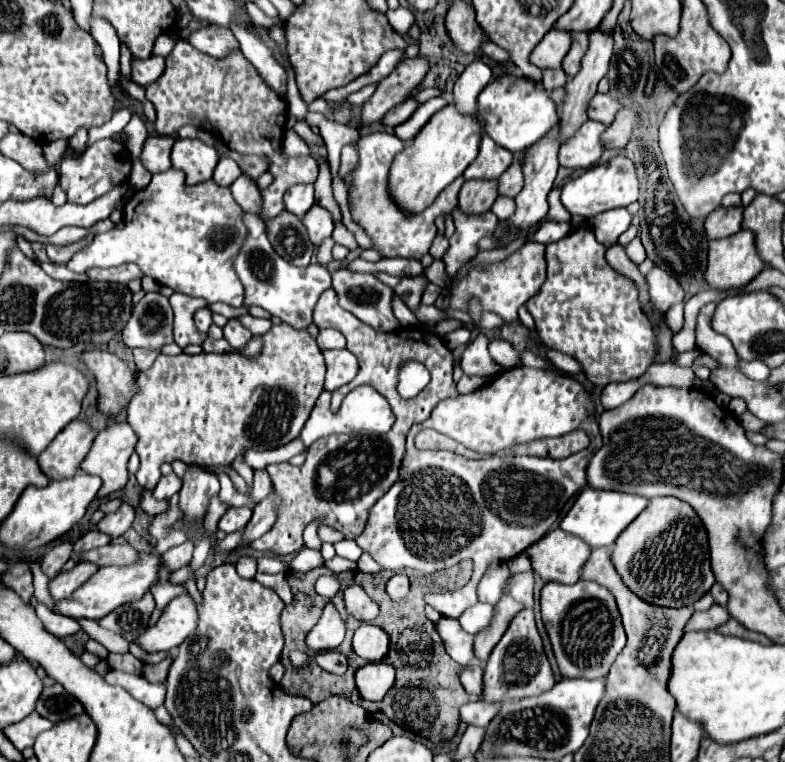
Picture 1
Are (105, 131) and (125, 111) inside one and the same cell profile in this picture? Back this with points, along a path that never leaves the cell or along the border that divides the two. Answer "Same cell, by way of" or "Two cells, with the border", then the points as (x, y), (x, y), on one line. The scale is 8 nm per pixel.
Same cell, by way of (116, 123)

